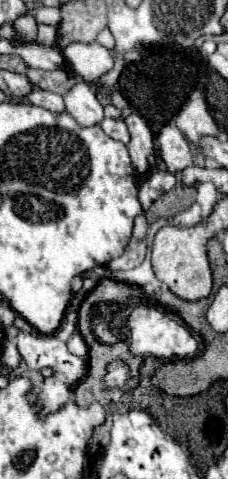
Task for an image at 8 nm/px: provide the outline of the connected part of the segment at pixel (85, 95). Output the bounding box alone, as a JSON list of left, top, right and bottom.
[65,82,103,126]

